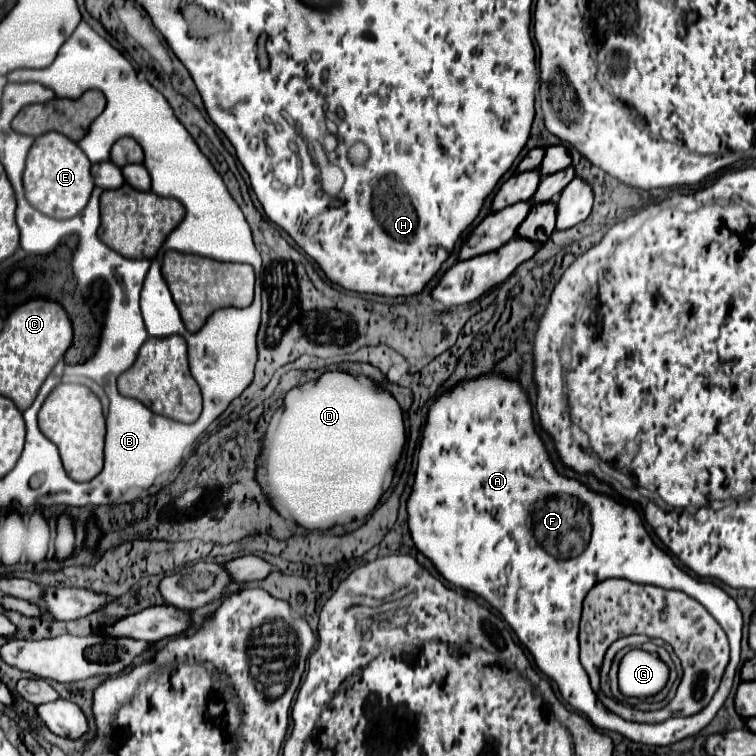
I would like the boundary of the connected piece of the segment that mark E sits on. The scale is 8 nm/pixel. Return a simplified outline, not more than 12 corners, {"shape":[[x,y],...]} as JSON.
{"shape":[[59,132],[27,154],[27,202],[73,218],[93,190],[89,158]]}

